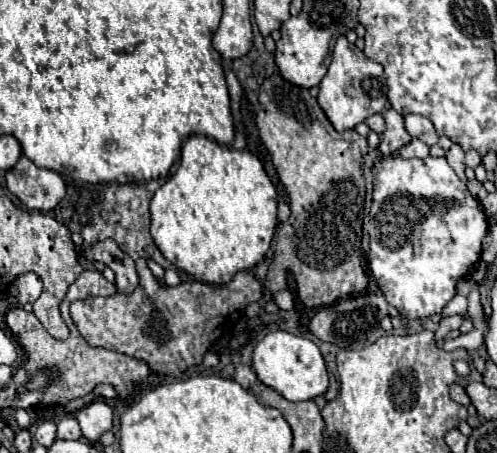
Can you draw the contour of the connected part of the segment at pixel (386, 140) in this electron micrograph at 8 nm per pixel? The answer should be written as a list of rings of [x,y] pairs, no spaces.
[[[393,108],[385,110],[385,112],[383,112],[383,118],[385,118],[387,128],[385,128],[383,136],[381,136],[379,152],[381,152],[383,156],[389,156],[391,152],[395,152],[395,150],[399,150],[401,146],[409,144],[411,136],[409,136],[409,132],[405,130],[403,116],[401,116],[397,110],[393,110]]]

